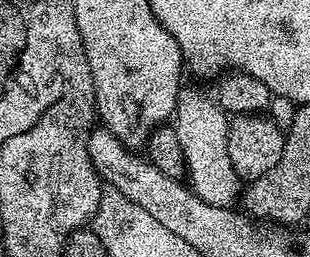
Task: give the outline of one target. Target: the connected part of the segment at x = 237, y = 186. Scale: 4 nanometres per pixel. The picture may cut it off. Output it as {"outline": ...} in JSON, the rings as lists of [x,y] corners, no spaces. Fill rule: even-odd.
{"outline":[[[182,87],[178,94],[175,113],[177,141],[183,150],[187,184],[203,202],[220,208],[233,208],[242,195],[243,182],[231,166],[231,154],[227,154],[227,134],[230,117],[216,99],[204,96],[197,88]]]}

